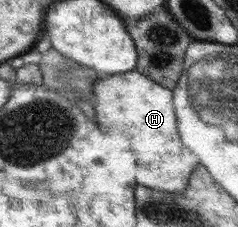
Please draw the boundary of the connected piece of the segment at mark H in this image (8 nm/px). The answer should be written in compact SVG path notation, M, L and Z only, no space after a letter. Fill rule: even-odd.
M138 69L104 77L104 81L98 83L100 85L96 85L96 105L94 105L96 119L100 125L116 129L131 142L132 151L136 153L136 165L138 165L134 183L146 185L156 191L182 193L188 187L188 181L196 165L200 163L199 157L187 149L180 137L178 123L176 123L178 118L175 114L174 91L155 82L147 74L140 73Z

